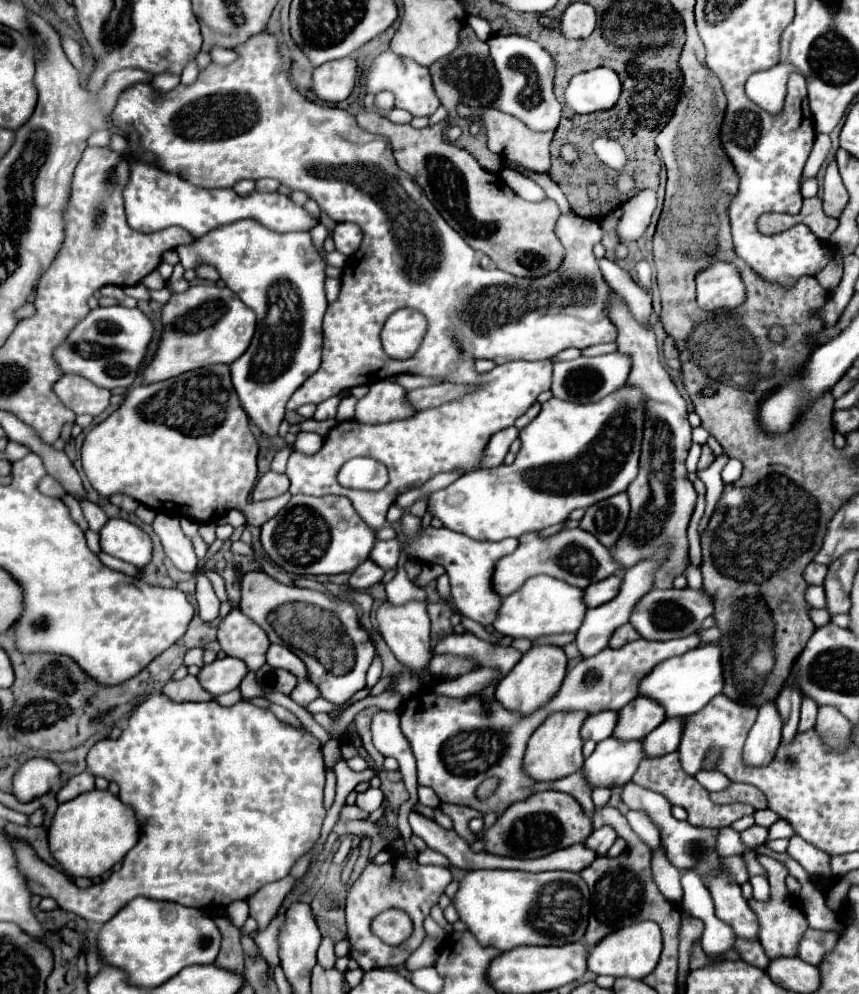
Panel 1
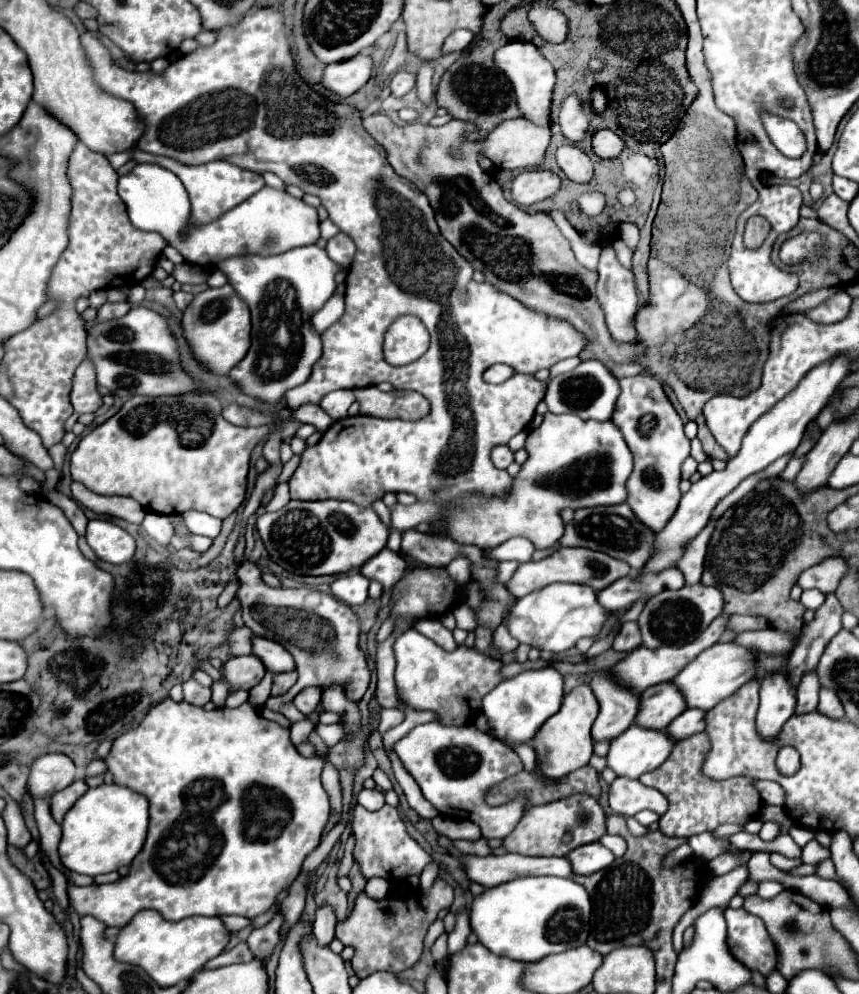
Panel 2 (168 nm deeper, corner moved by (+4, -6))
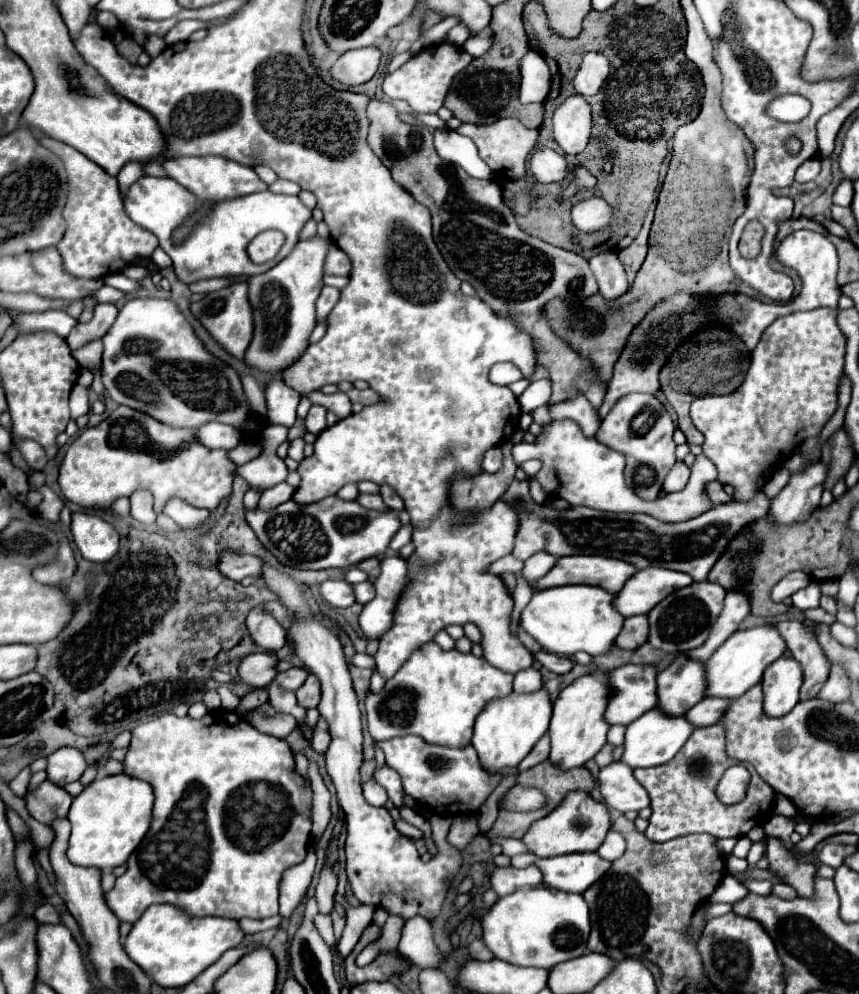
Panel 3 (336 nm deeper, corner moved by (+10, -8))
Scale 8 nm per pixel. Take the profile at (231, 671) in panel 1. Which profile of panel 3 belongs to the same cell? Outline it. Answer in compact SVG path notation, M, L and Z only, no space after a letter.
M269 652L249 654L239 664L239 678L241 678L241 682L251 684L255 688L265 688L277 676L277 662L279 662L279 658Z

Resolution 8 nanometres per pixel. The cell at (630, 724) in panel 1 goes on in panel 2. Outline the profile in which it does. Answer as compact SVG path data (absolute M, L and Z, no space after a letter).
M661 682L659 686L651 686L641 694L635 724L647 730L665 730L683 710L685 700L679 690L671 682Z

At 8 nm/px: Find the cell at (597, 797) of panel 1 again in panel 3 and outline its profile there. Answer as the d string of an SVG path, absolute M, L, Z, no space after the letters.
M605 744L605 746L600 750L600 752L594 757L595 762L602 768L603 766L607 766L613 761L612 752L614 750L614 746L610 744Z

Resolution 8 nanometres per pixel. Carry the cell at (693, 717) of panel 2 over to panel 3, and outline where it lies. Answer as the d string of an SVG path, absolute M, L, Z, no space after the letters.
M703 698L699 704L695 704L685 716L689 722L695 726L711 726L721 720L725 714L725 708L729 708L731 700L721 700L721 698Z

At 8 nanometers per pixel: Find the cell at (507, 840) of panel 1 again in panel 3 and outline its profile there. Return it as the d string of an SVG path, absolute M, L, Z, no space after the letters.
M569 792L565 800L549 816L537 820L527 830L523 842L539 858L553 858L573 852L595 852L603 844L609 828L609 810L603 802L595 802L587 792Z

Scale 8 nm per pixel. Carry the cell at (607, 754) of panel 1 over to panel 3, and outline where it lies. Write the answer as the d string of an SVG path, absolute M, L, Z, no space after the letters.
M653 708L649 712L645 712L641 718L637 718L635 722L631 722L627 726L627 734L625 734L625 752L623 752L623 762L629 764L631 768L651 768L651 766L661 766L665 762L669 762L679 750L681 746L687 742L687 738L693 734L695 726L689 724L689 720L685 716L669 716L665 714L661 708Z

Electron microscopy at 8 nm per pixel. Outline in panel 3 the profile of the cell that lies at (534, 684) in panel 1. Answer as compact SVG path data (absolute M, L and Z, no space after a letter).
M545 690L533 694L509 694L505 698L493 700L487 708L477 716L475 734L471 744L479 754L481 766L495 774L507 768L515 768L537 744L537 740L547 732L549 718L551 718L551 700Z

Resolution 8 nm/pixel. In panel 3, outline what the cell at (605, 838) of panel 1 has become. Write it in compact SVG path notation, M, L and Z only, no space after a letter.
M597 852L563 854L545 859L532 853L512 857L512 866L517 868L524 868L533 863L537 864L537 868L541 868L541 874L545 876L545 886L577 894L583 894L585 888L595 884L609 870L611 864L603 860Z

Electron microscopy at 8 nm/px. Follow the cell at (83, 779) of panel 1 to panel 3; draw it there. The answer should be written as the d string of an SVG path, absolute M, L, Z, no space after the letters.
M45 780L37 788L31 788L23 796L27 812L41 824L51 824L59 816L67 816L71 806L71 796L53 782Z

